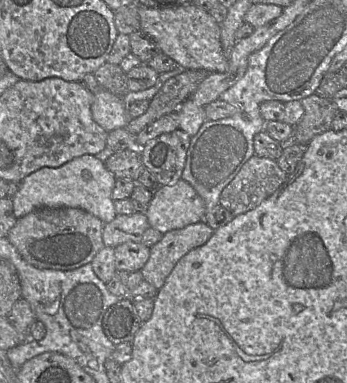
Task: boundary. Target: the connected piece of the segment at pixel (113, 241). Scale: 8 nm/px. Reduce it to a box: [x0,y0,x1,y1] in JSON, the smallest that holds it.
[102,212,150,248]

